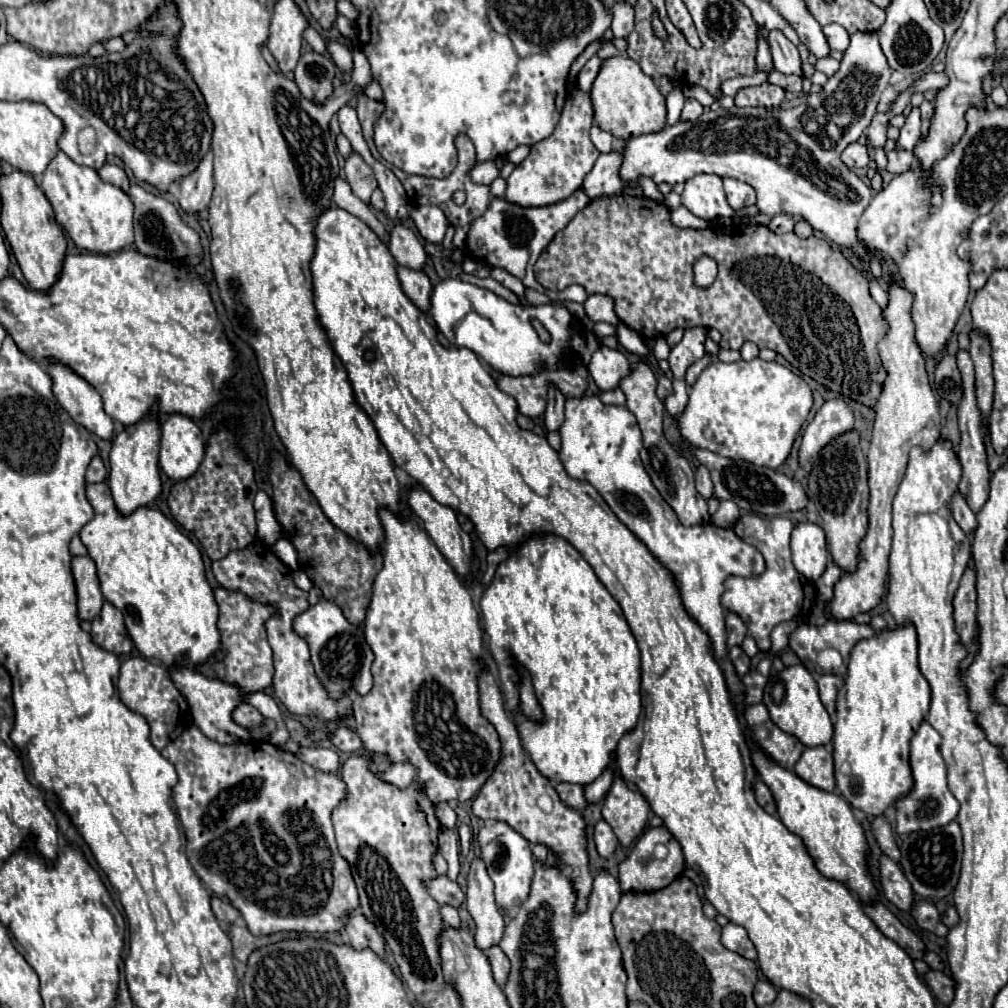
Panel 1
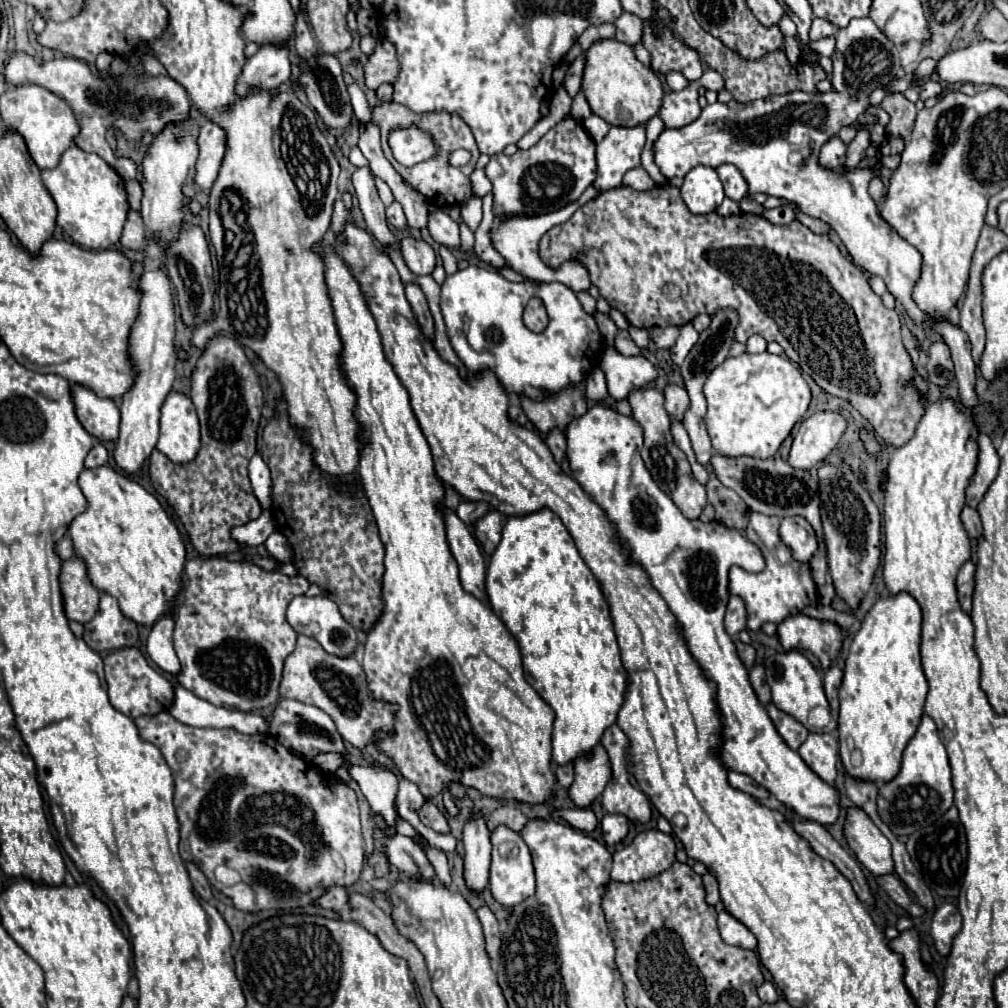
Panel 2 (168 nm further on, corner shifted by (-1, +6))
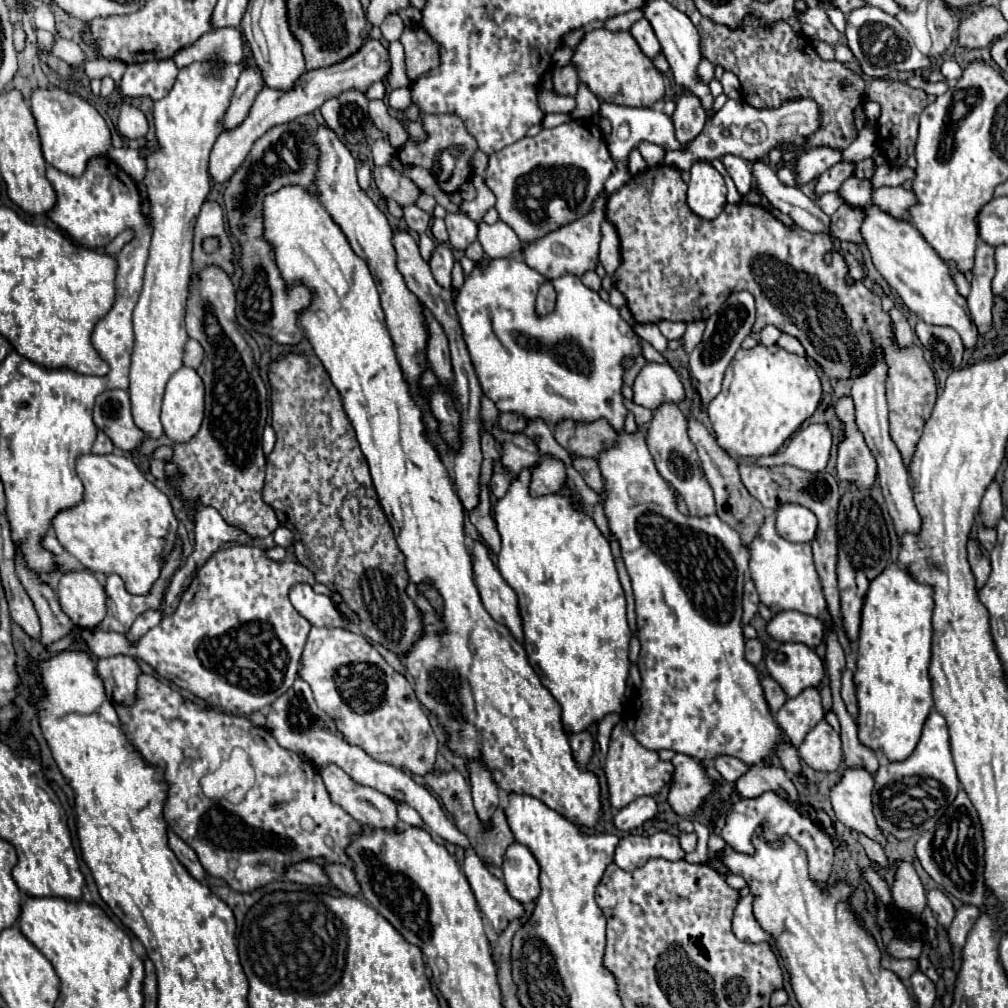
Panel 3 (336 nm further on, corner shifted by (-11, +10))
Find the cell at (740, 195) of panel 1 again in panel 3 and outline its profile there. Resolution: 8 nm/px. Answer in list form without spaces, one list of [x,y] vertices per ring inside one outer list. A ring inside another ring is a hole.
[[[726,155],[722,159],[722,163],[724,163],[728,175],[732,177],[738,193],[746,195],[752,187],[752,169],[750,169],[750,165],[742,157],[736,157],[736,155]]]

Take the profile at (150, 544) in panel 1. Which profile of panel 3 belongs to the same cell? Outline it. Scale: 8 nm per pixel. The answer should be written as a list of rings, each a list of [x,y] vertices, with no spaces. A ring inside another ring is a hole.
[[[118,448],[110,455],[82,455],[76,461],[76,471],[84,483],[84,501],[54,517],[58,541],[88,571],[116,573],[122,577],[128,593],[148,595],[160,577],[166,555],[178,539],[178,519],[170,499]]]

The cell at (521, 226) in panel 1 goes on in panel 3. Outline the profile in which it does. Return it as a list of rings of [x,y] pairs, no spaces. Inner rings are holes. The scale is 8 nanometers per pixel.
[[[600,193],[584,217],[580,217],[580,219],[548,233],[536,241],[524,243],[522,245],[522,261],[528,267],[536,269],[546,279],[556,279],[562,275],[582,277],[586,271],[594,271],[598,265],[598,245],[602,239],[600,225],[604,221],[604,209],[606,209],[606,195]]]

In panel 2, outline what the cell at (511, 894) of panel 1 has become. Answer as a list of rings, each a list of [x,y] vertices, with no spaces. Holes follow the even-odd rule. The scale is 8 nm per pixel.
[[[500,825],[492,831],[492,865],[490,865],[490,891],[492,897],[502,903],[504,907],[514,907],[524,899],[534,895],[534,867],[530,859],[530,851],[522,841],[520,833],[510,831],[508,827]]]

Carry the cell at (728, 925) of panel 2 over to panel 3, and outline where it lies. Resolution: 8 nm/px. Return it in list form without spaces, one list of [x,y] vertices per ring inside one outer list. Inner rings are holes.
[[[746,895],[738,901],[734,909],[732,931],[740,941],[748,941],[748,943],[770,941],[770,935],[758,925],[758,921],[752,915],[752,895]]]

